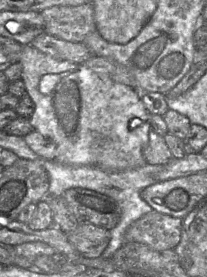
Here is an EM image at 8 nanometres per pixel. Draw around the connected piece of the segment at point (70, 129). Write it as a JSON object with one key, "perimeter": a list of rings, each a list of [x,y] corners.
{"perimeter":[[[31,44],[22,46],[19,62],[22,65],[21,80],[25,84],[27,95],[35,104],[34,113],[29,118],[30,123],[34,130],[38,131],[44,137],[54,142],[56,146],[55,159],[57,161],[72,166],[91,165],[107,171],[122,171],[126,169],[141,167],[147,163],[143,156],[143,150],[149,140],[149,131],[151,130],[151,125],[148,121],[149,112],[145,108],[141,99],[142,93],[137,88],[115,82],[107,74],[102,72],[95,72],[82,63],[73,63],[71,61],[54,58],[34,48]]]}

